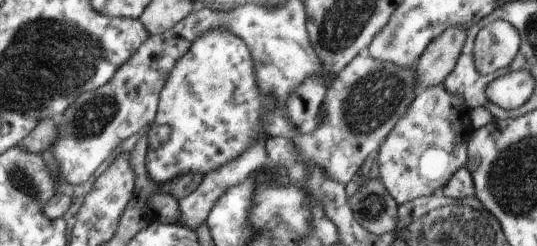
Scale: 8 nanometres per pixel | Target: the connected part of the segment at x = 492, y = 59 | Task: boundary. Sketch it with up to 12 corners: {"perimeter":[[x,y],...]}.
{"perimeter":[[496,20],[477,33],[475,68],[483,76],[504,69],[520,36]]}

